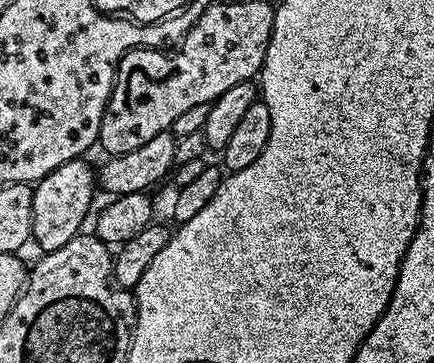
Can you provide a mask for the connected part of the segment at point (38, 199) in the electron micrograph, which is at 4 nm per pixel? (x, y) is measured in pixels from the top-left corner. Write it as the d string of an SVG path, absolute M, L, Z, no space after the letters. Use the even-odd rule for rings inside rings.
M86 159L69 161L56 171L52 171L46 177L33 186L34 198L32 199L32 237L38 240L39 250L42 253L51 253L64 243L68 243L73 237L83 232L86 216L90 213L90 204L94 201L94 189L96 190L96 173Z

